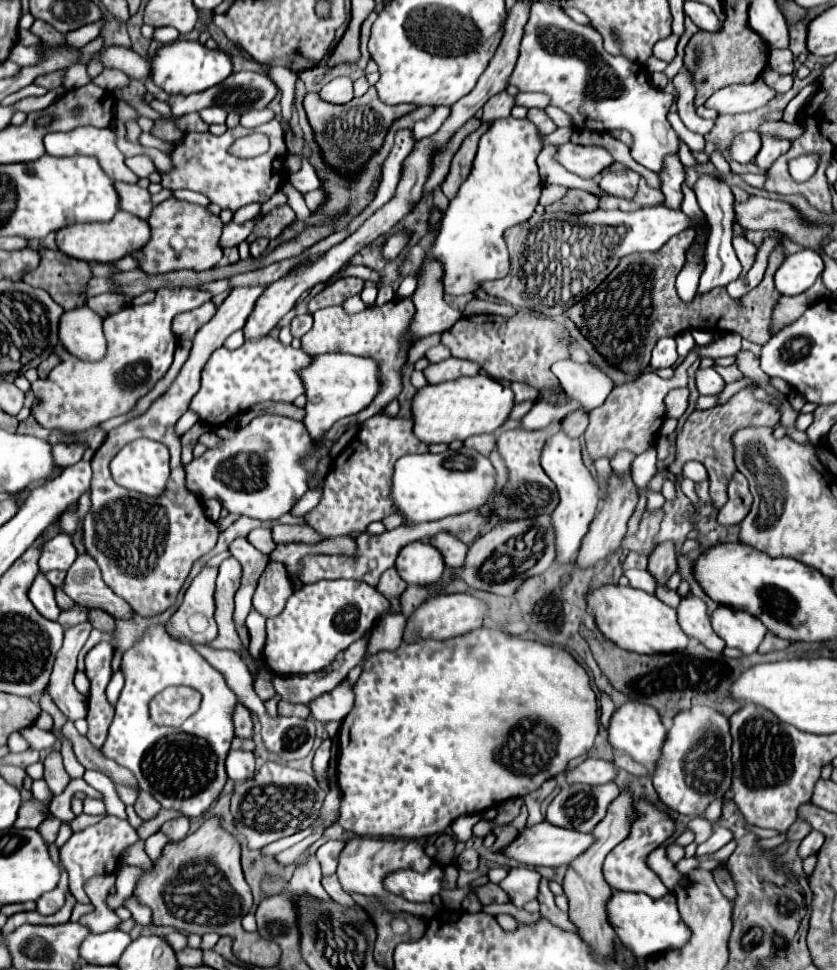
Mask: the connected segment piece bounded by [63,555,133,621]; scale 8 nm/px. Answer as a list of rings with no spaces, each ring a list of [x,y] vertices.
[[[79,555],[67,571],[63,591],[81,607],[99,607],[113,619],[131,619],[133,609],[127,601],[119,599],[101,577],[101,571],[91,555]]]

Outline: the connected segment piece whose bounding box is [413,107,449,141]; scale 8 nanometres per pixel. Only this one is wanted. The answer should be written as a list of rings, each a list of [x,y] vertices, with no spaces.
[[[437,107],[433,109],[433,113],[421,121],[415,123],[413,127],[413,139],[421,139],[421,137],[427,137],[427,135],[433,135],[437,131],[437,127],[441,125],[441,121],[447,117],[447,111],[449,107]]]

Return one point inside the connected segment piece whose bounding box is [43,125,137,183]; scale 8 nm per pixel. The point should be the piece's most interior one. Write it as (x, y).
(100, 143)

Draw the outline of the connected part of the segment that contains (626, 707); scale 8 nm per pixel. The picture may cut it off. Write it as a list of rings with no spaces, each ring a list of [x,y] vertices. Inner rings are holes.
[[[627,701],[621,707],[615,709],[615,713],[611,715],[611,723],[609,723],[609,743],[617,749],[617,751],[625,751],[629,753],[635,761],[655,767],[659,755],[661,755],[661,747],[665,741],[665,727],[659,719],[659,713],[645,703],[639,701]]]

